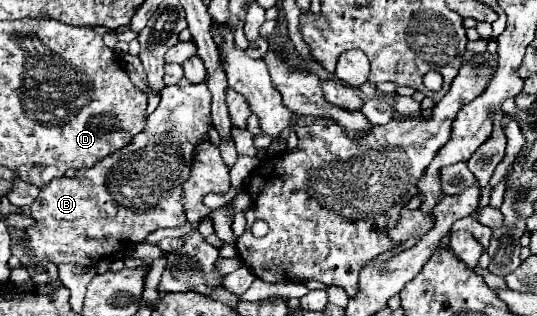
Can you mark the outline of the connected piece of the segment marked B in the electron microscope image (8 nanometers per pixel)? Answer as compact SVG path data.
M184 78L180 80L180 84L166 86L162 90L158 108L148 116L146 128L136 134L130 144L98 160L92 168L78 170L74 178L62 176L40 188L36 202L30 206L32 218L36 222L24 232L28 238L28 248L32 248L40 264L52 260L54 264L70 262L88 268L90 262L117 254L132 244L144 242L146 236L158 228L180 226L180 218L184 218L182 182L186 182L190 176L194 160L192 154L196 146L202 144L208 138L208 132L214 128L210 106L212 94L206 86L206 80L202 80L200 84L192 84Z

